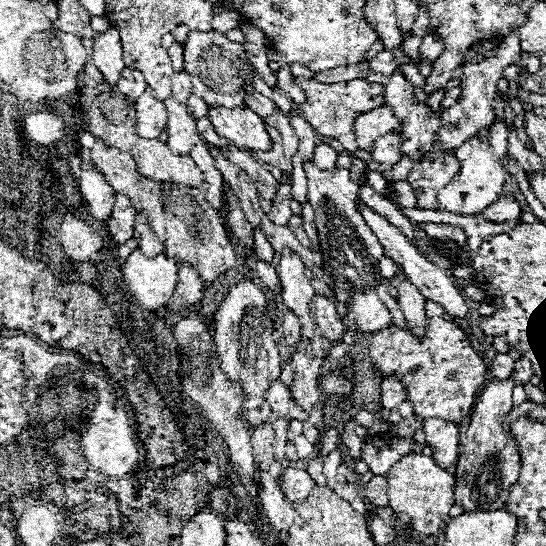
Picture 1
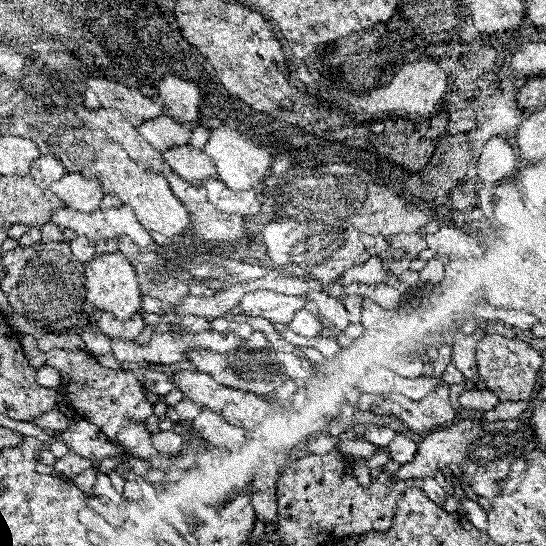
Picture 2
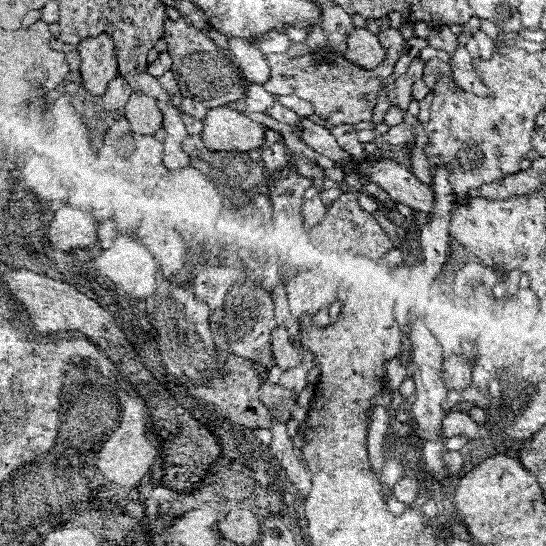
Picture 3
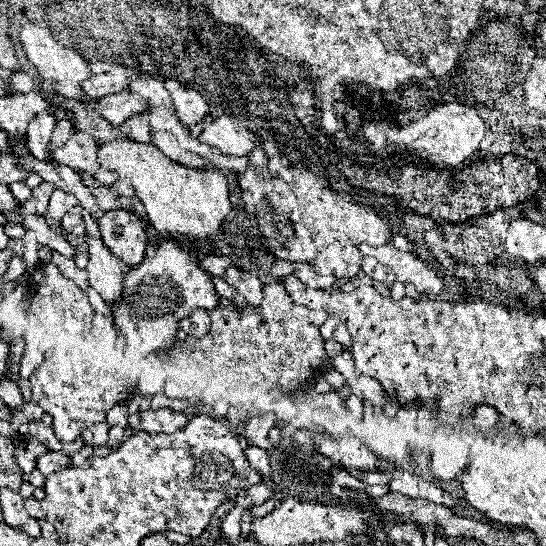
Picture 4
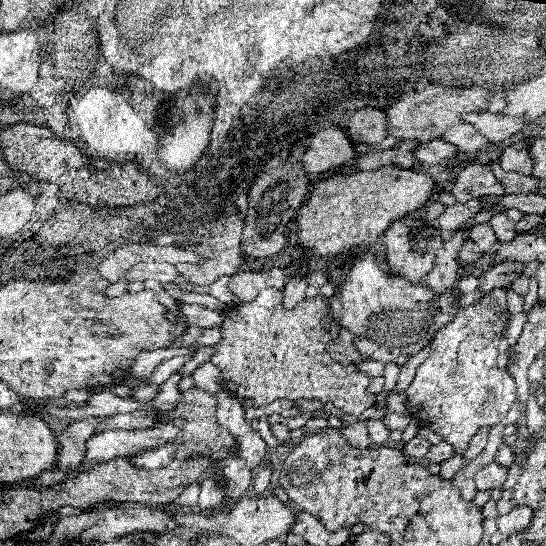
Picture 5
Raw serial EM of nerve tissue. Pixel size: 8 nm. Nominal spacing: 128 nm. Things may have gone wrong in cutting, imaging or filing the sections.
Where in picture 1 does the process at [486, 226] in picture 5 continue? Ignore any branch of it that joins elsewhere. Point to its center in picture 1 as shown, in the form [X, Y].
[182, 84]

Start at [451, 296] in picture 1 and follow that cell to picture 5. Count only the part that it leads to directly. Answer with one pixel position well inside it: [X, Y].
[442, 277]

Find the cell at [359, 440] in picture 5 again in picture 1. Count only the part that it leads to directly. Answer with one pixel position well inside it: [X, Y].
[386, 149]

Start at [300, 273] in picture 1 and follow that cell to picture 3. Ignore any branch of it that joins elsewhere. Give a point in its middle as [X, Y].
[286, 200]

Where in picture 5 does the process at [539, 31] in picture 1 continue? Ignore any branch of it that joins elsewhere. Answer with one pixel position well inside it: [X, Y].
[519, 518]

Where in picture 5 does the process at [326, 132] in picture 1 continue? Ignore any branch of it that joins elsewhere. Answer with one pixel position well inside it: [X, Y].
[454, 387]

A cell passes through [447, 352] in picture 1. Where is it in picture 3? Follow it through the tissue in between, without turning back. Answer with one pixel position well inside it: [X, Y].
[457, 372]

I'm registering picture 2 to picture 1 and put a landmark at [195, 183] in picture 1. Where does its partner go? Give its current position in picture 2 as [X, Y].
[167, 221]

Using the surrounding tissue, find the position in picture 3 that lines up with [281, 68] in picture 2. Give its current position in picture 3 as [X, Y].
[69, 337]

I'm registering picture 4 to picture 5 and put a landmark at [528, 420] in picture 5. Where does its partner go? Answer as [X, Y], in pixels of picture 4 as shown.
[13, 400]

